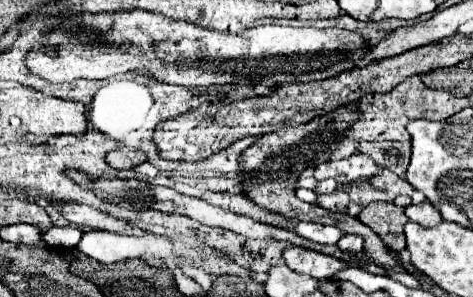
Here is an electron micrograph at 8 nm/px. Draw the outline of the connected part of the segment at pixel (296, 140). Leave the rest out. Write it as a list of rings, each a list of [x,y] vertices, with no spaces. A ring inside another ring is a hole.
[[[357,103],[351,105],[341,105],[331,113],[325,113],[321,117],[311,119],[309,123],[297,125],[297,127],[281,127],[279,131],[267,133],[263,137],[259,137],[253,145],[249,145],[243,155],[241,155],[241,165],[243,171],[251,173],[247,181],[243,181],[239,185],[239,191],[245,193],[247,197],[251,197],[257,205],[275,211],[279,215],[285,215],[289,219],[299,219],[299,221],[315,221],[315,223],[323,223],[323,225],[333,225],[337,227],[341,233],[357,233],[365,239],[365,247],[363,253],[377,263],[383,271],[393,271],[397,269],[401,263],[399,259],[391,253],[391,249],[387,249],[387,245],[383,243],[383,239],[373,233],[367,225],[363,225],[357,217],[351,217],[347,213],[331,213],[323,207],[315,207],[309,203],[303,203],[295,197],[295,189],[297,189],[297,179],[299,173],[305,167],[315,167],[323,161],[329,161],[331,151],[335,151],[341,143],[341,139],[349,133],[349,125],[353,125],[359,119],[359,109]]]

